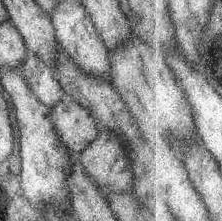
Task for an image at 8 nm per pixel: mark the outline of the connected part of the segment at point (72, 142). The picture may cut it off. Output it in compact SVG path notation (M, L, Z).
M64 97L51 109L51 124L59 142L71 154L80 153L98 135L93 116L77 104L75 100Z

